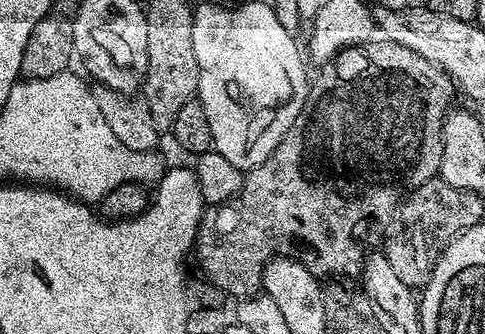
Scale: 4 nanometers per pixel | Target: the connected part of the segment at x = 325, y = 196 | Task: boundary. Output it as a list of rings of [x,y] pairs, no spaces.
[[[368,41],[360,46],[346,47],[338,52],[330,65],[322,68],[323,76],[319,80],[314,80],[313,86],[310,88],[307,96],[307,103],[301,109],[301,113],[297,117],[297,121],[293,121],[293,125],[285,133],[285,137],[277,145],[277,149],[273,149],[273,153],[265,161],[261,161],[261,165],[257,165],[252,171],[246,172],[243,176],[243,188],[239,190],[239,194],[229,203],[220,203],[218,205],[211,205],[204,210],[203,220],[199,223],[199,232],[195,238],[195,245],[193,248],[194,254],[199,254],[199,263],[203,266],[206,282],[212,283],[214,287],[218,287],[223,292],[224,296],[231,297],[236,295],[236,300],[242,301],[248,297],[254,297],[260,294],[263,285],[263,270],[265,265],[273,257],[290,257],[292,259],[299,260],[300,263],[304,263],[309,269],[309,273],[313,273],[316,277],[324,277],[323,275],[355,275],[358,276],[363,270],[363,264],[369,254],[367,243],[375,243],[379,239],[379,234],[390,225],[391,222],[396,222],[397,212],[400,210],[401,204],[404,202],[405,193],[410,193],[422,183],[427,183],[430,179],[436,178],[440,174],[440,167],[442,165],[443,157],[443,121],[447,118],[449,108],[452,106],[451,103],[451,91],[452,88],[449,86],[448,76],[444,75],[443,71],[439,67],[435,67],[429,61],[425,61],[425,57],[421,57],[421,53],[413,53],[412,49],[407,49],[404,45],[390,43],[388,41],[380,41],[381,43],[375,43],[376,41]]]

